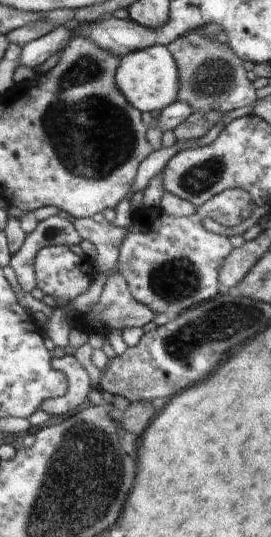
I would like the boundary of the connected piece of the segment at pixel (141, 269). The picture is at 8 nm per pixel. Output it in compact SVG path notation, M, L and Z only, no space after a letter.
M228 188L199 205L191 216L171 216L161 207L141 207L132 214L131 223L126 227L118 244L117 265L125 277L133 296L142 305L149 306L154 313L165 313L171 317L179 315L184 309L192 308L202 302L214 299L219 292L219 269L226 256L233 250L226 236L208 232L202 226L202 219L210 217L220 225L238 225L246 213L254 207L251 195L240 188Z

